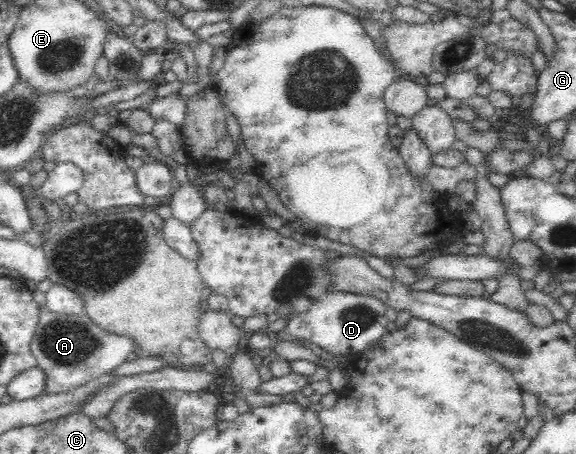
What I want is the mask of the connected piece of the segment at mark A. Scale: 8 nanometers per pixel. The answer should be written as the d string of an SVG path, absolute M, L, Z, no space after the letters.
M41 307L41 320L31 342L31 351L47 375L47 393L76 387L104 372L117 369L127 362L129 353L135 350L137 339L133 335L111 331L86 312L57 314L45 307Z

